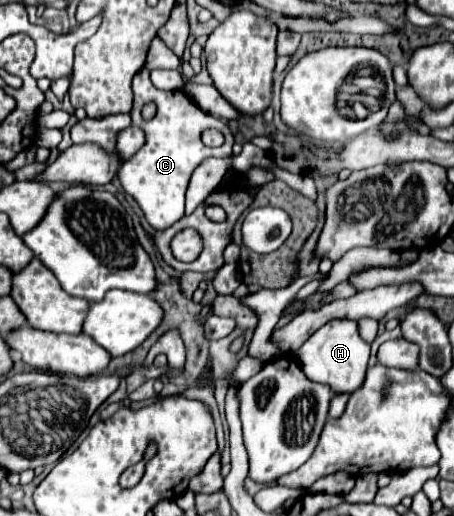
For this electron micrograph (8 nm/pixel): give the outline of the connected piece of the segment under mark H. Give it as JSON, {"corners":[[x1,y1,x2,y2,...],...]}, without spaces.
{"corners":[[333,320,319,328,295,354,301,370,311,378,311,382,331,386,333,394,353,394,365,382,369,344,359,336,357,322,353,320]]}

